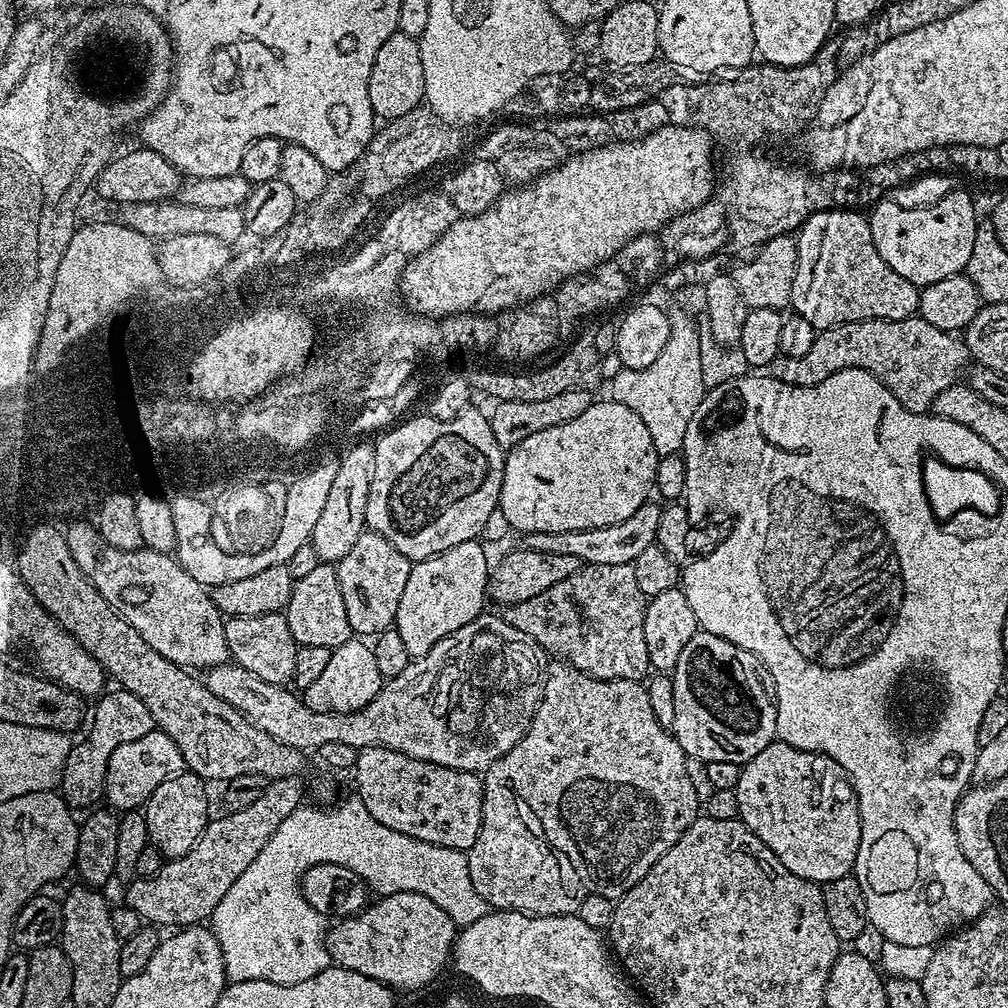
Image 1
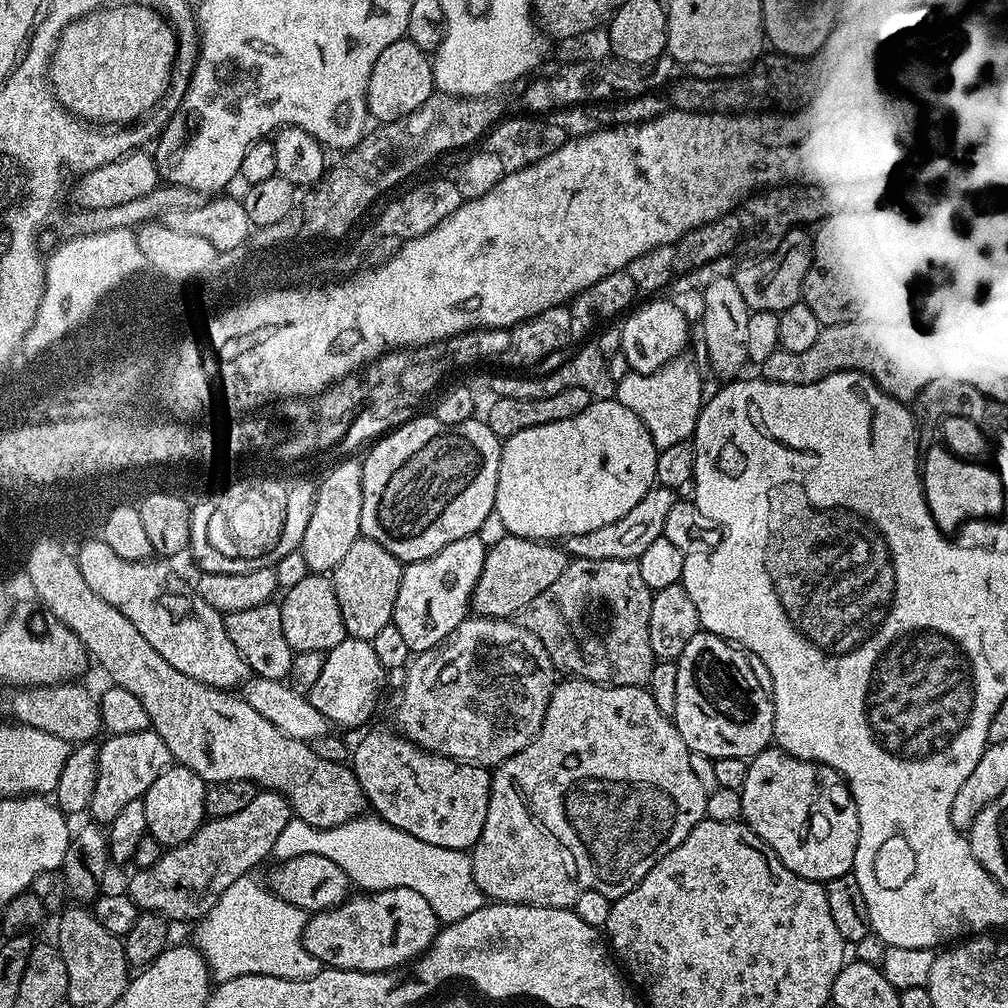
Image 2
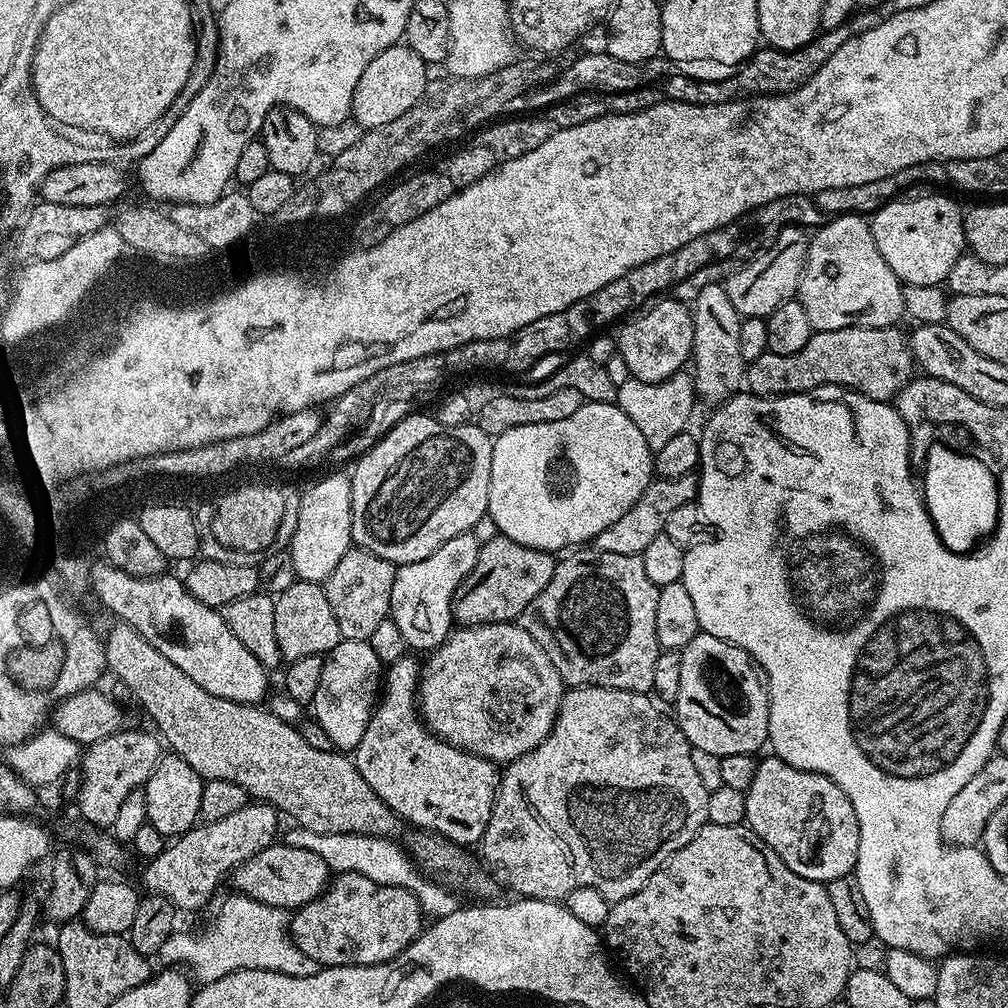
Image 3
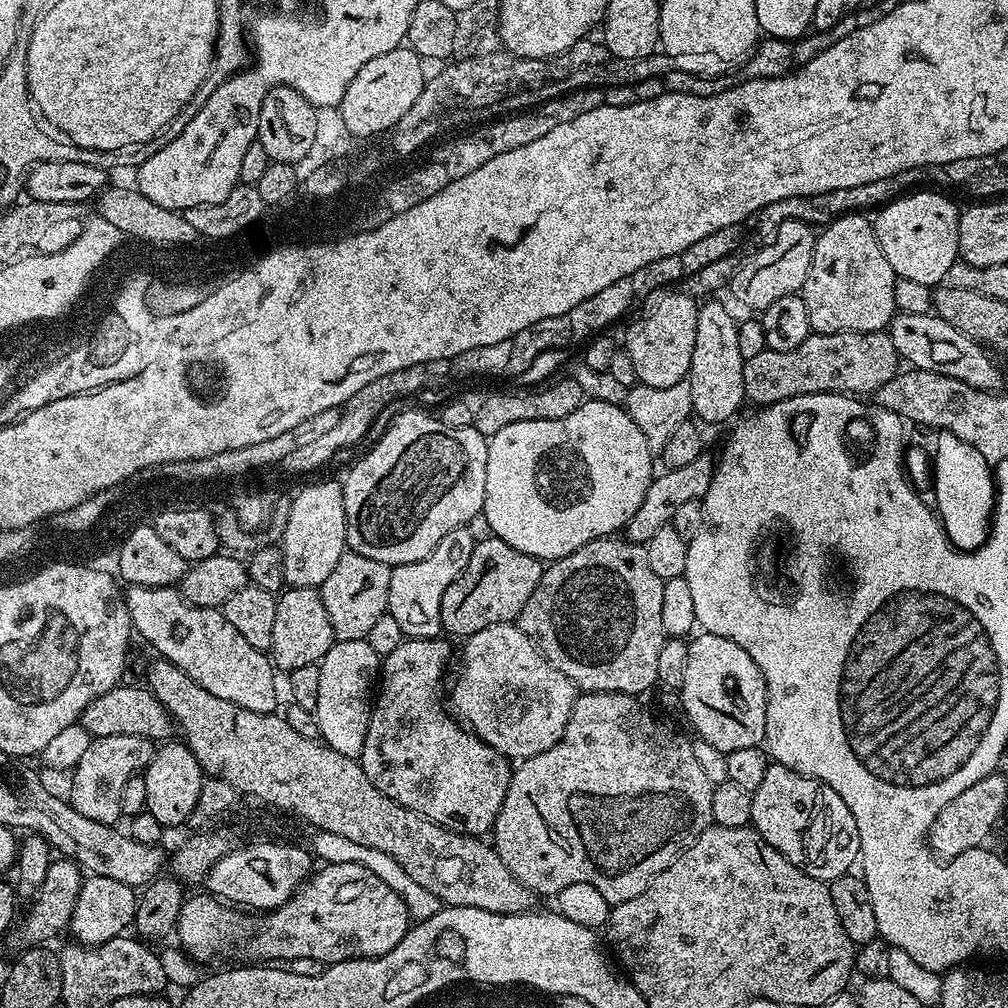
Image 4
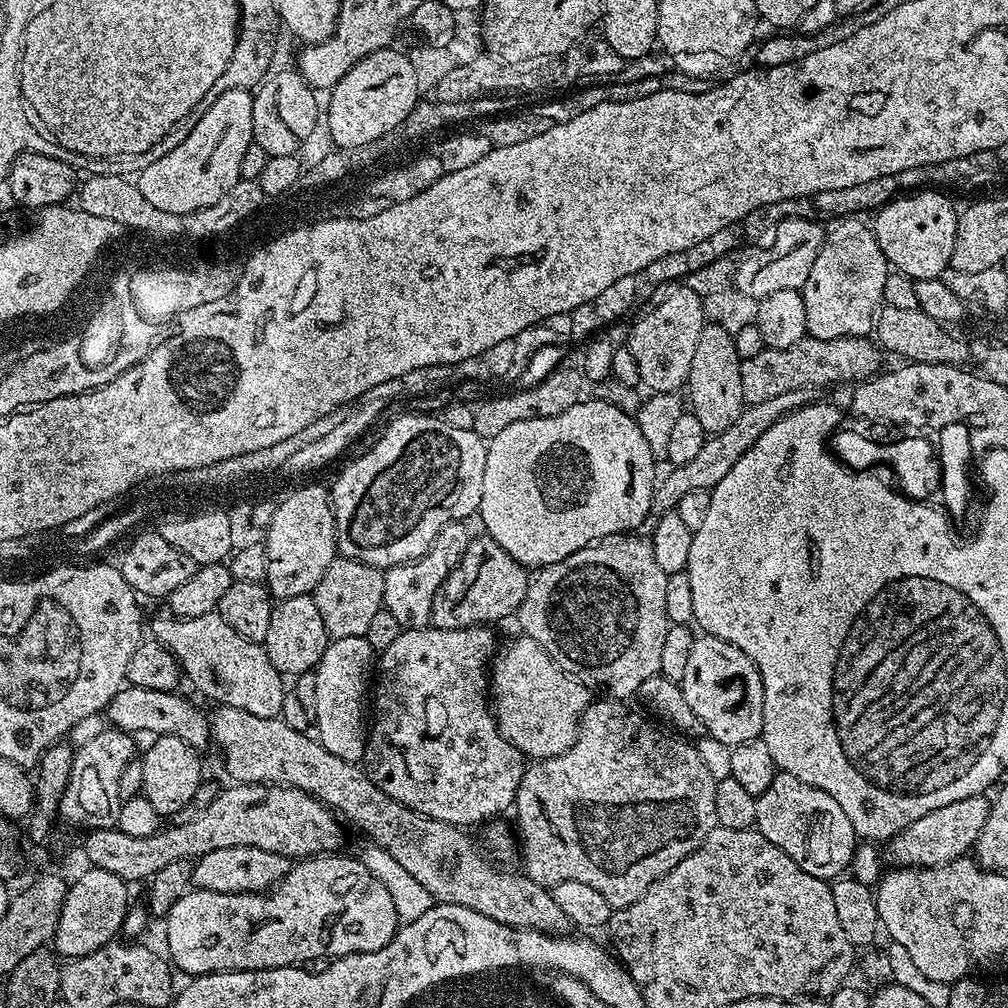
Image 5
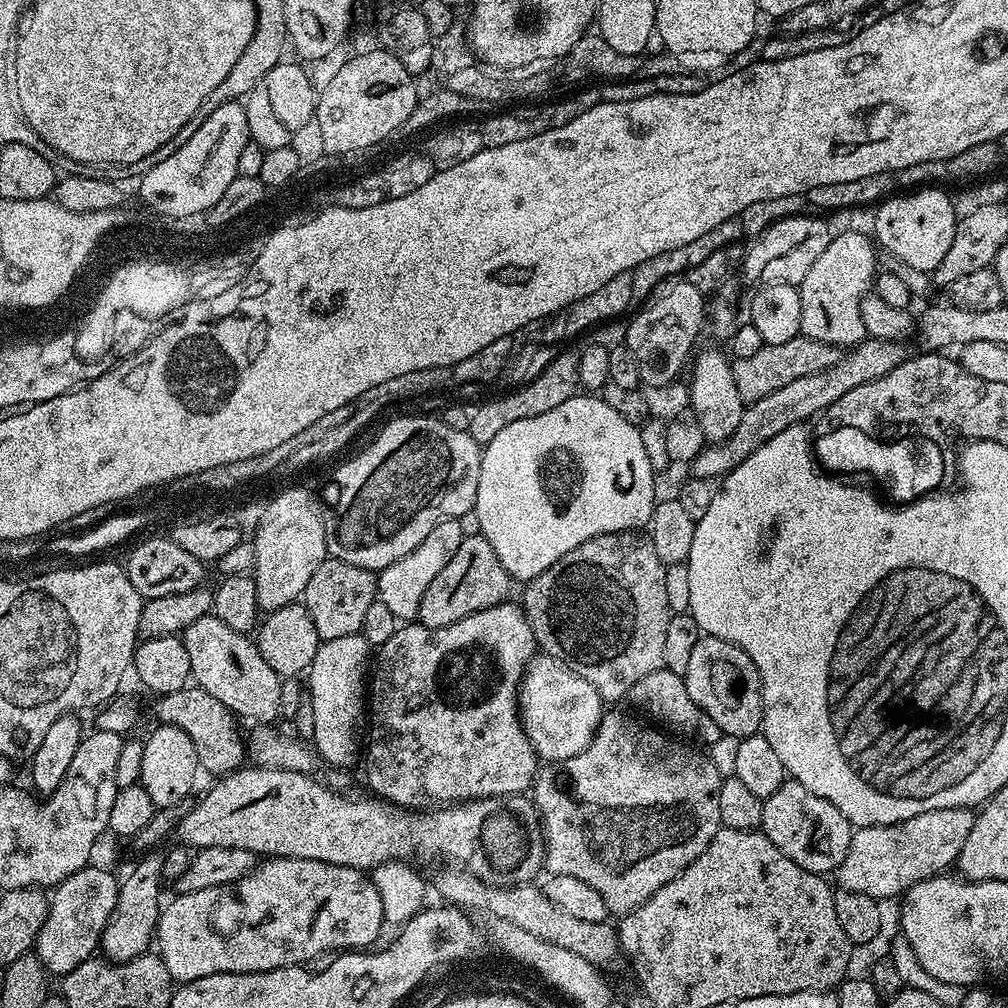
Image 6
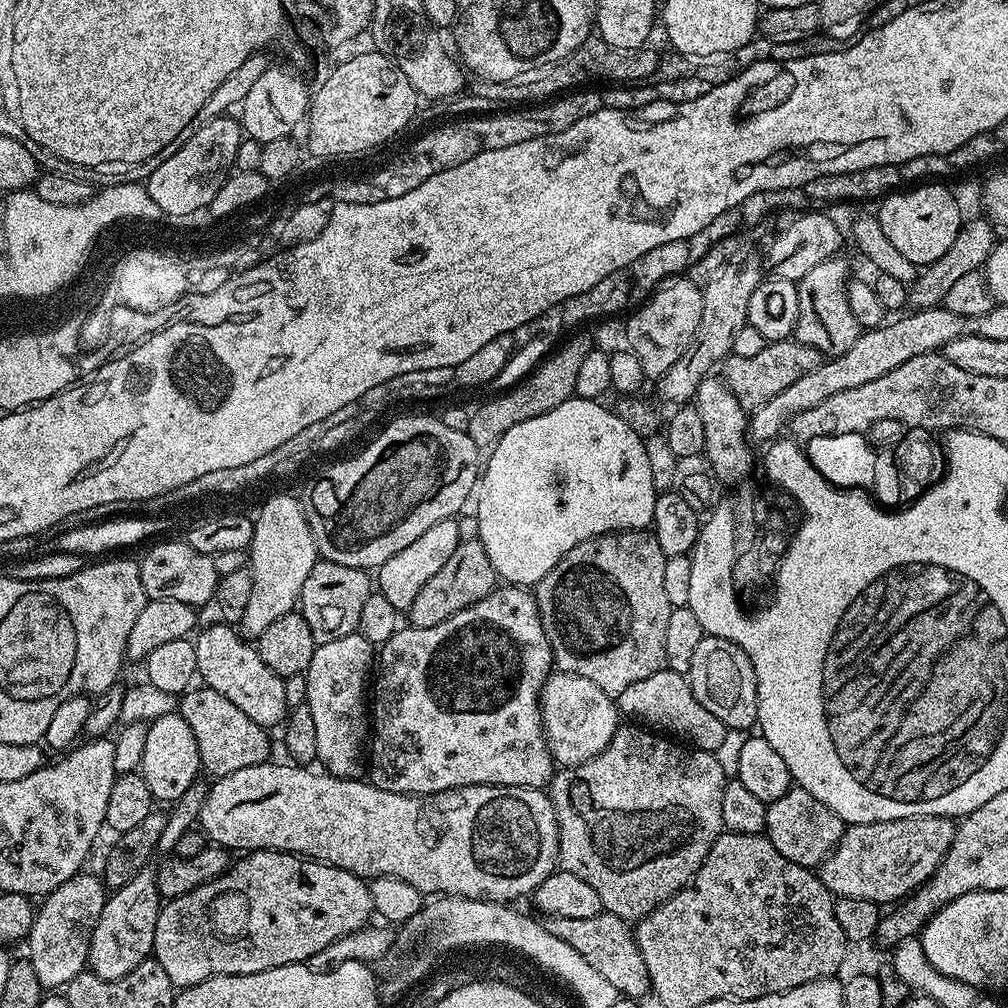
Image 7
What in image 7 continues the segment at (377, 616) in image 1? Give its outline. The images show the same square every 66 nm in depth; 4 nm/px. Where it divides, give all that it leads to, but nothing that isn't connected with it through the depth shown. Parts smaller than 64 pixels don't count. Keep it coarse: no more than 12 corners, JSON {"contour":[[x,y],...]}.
{"contour":[[320,558],[298,611],[317,644],[359,629],[365,569]]}

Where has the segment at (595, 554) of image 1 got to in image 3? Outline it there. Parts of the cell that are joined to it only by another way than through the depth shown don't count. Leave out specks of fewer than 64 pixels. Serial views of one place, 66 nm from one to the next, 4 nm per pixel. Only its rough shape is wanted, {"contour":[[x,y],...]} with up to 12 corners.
{"contour":[[695,475],[653,479],[642,498],[594,541],[595,551],[639,556],[670,510],[698,496]]}

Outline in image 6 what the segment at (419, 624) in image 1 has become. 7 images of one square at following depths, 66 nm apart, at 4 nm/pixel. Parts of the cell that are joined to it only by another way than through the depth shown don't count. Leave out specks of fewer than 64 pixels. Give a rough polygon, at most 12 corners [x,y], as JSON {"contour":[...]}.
{"contour":[[438,522],[406,558],[376,577],[397,621],[416,620],[422,597],[464,537]]}

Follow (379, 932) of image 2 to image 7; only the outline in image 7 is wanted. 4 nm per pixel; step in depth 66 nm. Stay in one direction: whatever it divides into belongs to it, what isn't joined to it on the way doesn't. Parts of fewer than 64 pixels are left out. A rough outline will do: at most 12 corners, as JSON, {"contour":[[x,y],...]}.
{"contour":[[249,852],[167,901],[179,990],[303,964],[374,912],[361,877]]}

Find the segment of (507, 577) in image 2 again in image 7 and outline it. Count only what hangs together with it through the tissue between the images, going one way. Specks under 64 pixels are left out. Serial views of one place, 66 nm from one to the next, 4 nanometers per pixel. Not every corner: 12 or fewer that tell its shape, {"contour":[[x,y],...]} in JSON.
{"contour":[[479,539],[460,541],[406,609],[411,627],[446,622],[497,587]]}

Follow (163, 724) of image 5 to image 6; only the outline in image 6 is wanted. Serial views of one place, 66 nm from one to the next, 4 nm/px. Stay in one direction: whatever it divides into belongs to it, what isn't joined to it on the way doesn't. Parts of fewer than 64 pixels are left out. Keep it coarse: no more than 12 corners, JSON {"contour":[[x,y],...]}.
{"contour":[[195,686],[156,700],[160,724],[190,737],[203,771],[246,760],[237,717]]}

